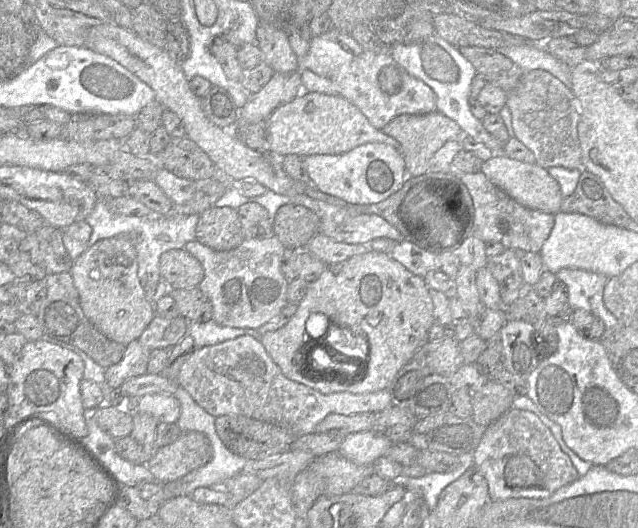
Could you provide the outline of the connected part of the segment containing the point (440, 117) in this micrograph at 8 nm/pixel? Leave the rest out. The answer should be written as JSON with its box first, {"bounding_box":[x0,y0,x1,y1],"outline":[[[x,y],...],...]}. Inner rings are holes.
{"bounding_box":[381,111,463,177],"outline":[[[438,111],[426,115],[399,115],[386,124],[381,131],[400,144],[400,153],[405,162],[406,177],[426,174],[434,154],[447,141],[461,139],[463,135],[461,128],[455,121]]]}

